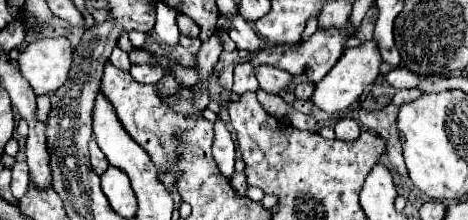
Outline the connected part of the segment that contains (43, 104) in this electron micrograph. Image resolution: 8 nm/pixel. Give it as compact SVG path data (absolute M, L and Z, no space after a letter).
M51 94L39 96L37 98L37 120L45 122L47 116L49 116L49 112L51 112Z

